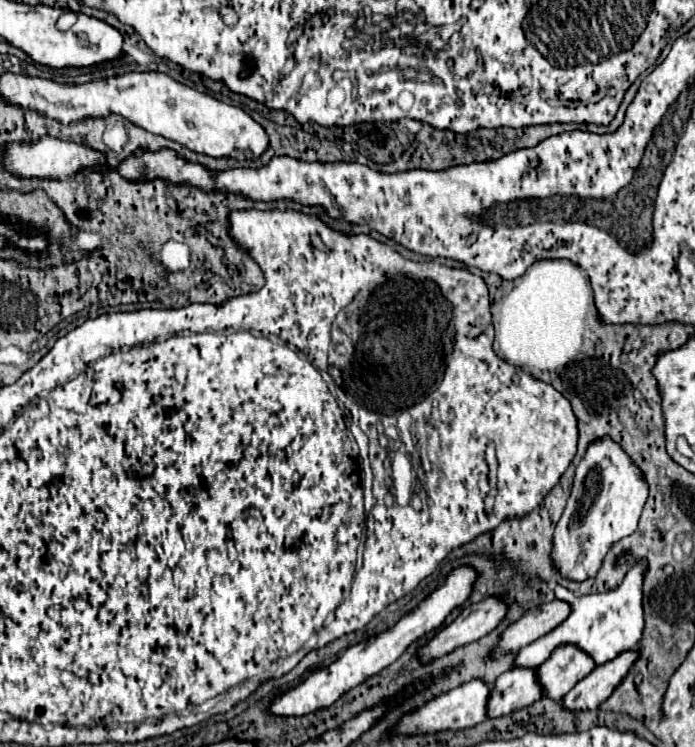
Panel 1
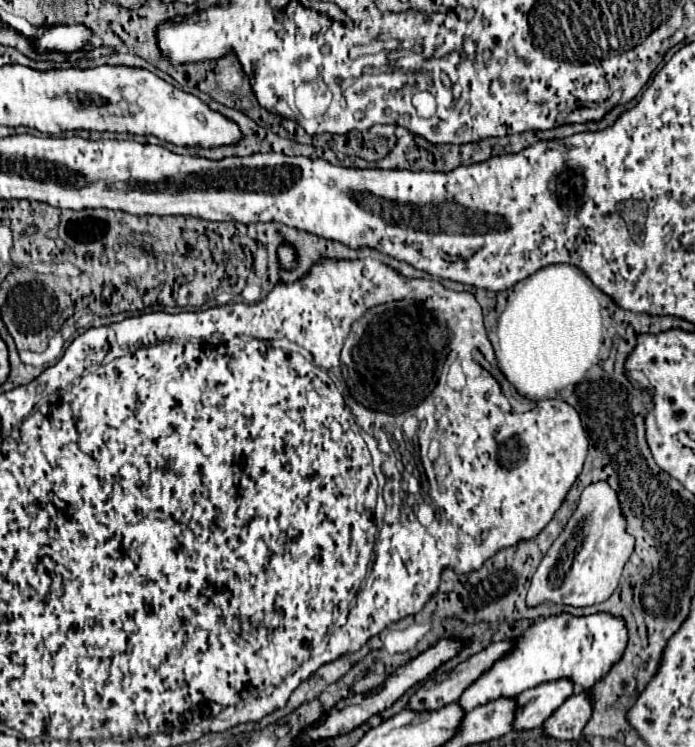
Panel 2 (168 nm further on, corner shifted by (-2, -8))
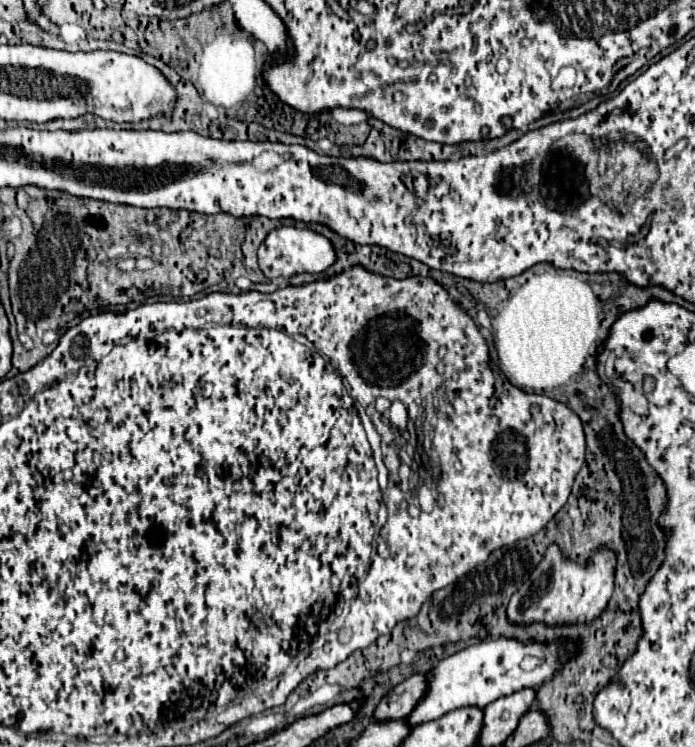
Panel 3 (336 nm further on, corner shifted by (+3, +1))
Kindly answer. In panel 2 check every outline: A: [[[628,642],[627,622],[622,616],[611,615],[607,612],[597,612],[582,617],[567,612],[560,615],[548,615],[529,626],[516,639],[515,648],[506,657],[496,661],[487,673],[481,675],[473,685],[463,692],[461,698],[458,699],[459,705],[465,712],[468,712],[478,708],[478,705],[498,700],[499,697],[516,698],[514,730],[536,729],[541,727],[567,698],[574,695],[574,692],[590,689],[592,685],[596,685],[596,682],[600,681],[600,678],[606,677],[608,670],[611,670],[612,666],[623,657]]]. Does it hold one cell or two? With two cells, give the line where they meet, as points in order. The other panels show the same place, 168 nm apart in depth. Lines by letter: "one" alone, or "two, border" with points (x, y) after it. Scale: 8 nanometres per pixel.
A: two, border (577, 690), (567, 678), (547, 680), (524, 690), (516, 698)

